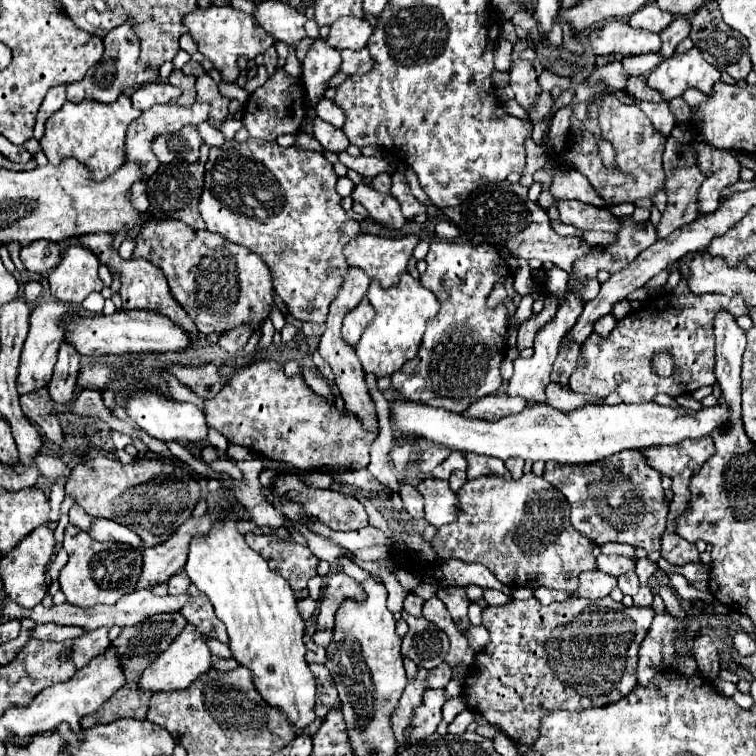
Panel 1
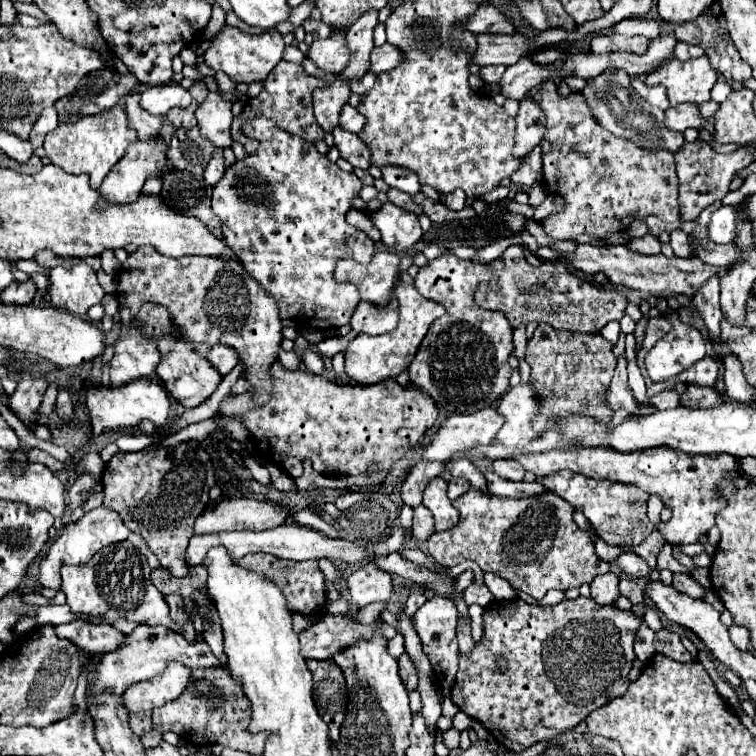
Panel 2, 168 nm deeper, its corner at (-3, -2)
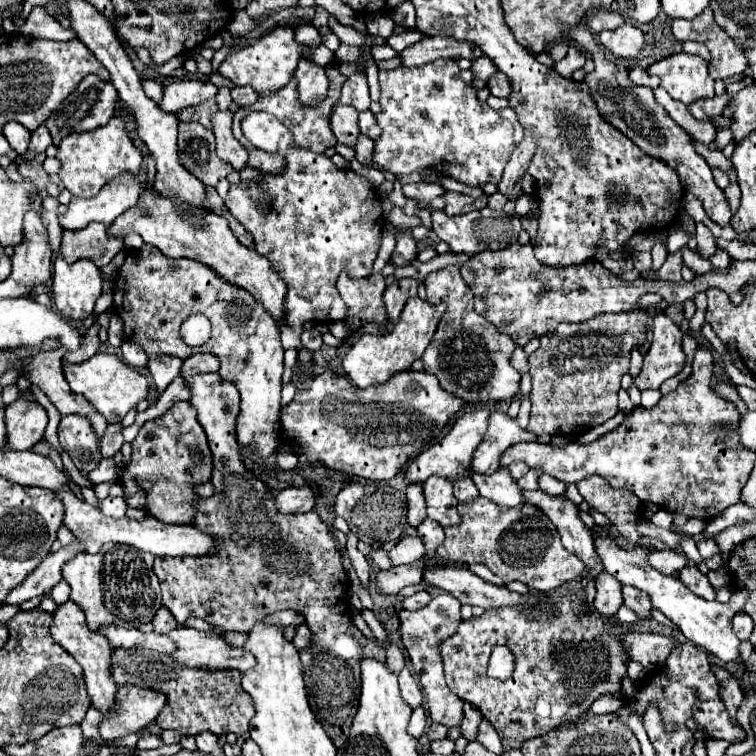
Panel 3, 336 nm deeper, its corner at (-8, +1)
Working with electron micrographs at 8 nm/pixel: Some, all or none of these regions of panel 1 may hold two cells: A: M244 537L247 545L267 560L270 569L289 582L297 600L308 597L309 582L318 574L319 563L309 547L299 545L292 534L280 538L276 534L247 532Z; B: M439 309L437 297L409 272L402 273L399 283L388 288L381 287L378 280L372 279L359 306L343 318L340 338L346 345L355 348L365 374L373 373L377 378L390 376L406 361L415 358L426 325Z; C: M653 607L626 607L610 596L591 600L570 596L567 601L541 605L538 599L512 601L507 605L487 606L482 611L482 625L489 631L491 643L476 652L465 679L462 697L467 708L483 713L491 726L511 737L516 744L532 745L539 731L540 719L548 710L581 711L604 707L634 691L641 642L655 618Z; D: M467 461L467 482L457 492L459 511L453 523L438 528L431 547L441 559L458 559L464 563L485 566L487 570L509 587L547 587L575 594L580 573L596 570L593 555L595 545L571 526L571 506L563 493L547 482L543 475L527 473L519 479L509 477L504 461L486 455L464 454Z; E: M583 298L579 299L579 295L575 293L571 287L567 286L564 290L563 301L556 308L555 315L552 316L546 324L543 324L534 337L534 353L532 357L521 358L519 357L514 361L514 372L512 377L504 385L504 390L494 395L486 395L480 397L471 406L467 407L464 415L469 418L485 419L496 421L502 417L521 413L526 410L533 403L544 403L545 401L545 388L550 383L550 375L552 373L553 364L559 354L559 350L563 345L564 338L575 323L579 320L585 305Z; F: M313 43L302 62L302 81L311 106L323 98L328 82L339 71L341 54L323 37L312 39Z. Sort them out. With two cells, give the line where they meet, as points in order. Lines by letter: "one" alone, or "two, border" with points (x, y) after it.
A: one
B: two, border (366, 296), (375, 314), (360, 335), (356, 348)
C: one
D: two, border (508, 477), (489, 474), (468, 479)
E: two, border (503, 390), (513, 395), (520, 394), (532, 403)
F: one

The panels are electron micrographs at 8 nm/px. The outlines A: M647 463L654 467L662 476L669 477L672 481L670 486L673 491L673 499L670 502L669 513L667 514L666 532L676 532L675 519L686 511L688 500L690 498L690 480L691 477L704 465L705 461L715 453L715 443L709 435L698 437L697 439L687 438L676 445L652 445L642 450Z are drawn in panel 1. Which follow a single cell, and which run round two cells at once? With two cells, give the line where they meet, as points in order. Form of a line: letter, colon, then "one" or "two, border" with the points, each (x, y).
A: one

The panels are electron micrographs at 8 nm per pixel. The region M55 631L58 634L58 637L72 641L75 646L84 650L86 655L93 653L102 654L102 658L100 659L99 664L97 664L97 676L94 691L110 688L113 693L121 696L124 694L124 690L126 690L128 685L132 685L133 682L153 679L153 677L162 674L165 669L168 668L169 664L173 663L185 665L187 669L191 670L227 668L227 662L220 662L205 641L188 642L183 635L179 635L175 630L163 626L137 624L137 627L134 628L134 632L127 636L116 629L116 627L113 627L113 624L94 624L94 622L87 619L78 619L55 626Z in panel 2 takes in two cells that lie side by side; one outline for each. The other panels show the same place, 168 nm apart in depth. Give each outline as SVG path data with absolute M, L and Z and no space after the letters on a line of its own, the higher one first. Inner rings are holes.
M78 619L62 623L55 626L55 631L58 634L58 637L72 641L75 646L84 650L86 655L93 653L101 653L102 655L105 655L105 653L114 652L127 644L127 635L120 632L116 627L113 627L113 624L94 624L94 622L87 619Z
M137 624L134 632L127 636L127 644L114 652L105 653L97 664L94 691L110 688L121 696L133 682L153 679L162 674L169 664L185 665L187 669L227 668L227 662L220 662L205 641L188 642L183 635L163 626Z

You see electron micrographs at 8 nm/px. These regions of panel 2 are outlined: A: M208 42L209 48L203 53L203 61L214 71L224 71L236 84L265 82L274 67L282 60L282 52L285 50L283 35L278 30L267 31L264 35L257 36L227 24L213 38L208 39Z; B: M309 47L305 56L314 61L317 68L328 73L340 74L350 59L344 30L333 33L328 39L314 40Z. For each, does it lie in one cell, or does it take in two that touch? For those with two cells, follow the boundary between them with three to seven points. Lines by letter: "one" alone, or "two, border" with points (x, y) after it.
A: one
B: one

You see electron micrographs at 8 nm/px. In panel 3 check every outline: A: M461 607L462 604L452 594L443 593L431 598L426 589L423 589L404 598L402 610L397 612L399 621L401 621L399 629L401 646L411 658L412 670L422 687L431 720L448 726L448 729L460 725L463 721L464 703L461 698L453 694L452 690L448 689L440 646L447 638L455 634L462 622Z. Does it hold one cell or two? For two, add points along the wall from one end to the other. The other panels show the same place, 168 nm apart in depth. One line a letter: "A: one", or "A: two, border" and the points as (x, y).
A: two, border (432, 599), (419, 609), (402, 609)

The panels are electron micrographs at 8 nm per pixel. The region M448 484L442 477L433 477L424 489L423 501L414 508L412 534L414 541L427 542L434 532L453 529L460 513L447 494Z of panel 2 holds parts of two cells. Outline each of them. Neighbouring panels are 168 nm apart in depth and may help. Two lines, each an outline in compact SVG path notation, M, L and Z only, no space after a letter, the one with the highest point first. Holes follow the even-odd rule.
M433 477L424 489L421 505L433 515L436 532L453 529L458 525L460 513L447 494L448 484L442 477Z
M418 505L414 508L412 534L414 541L422 541L422 544L427 542L429 537L436 532L435 521L432 513L424 505Z

